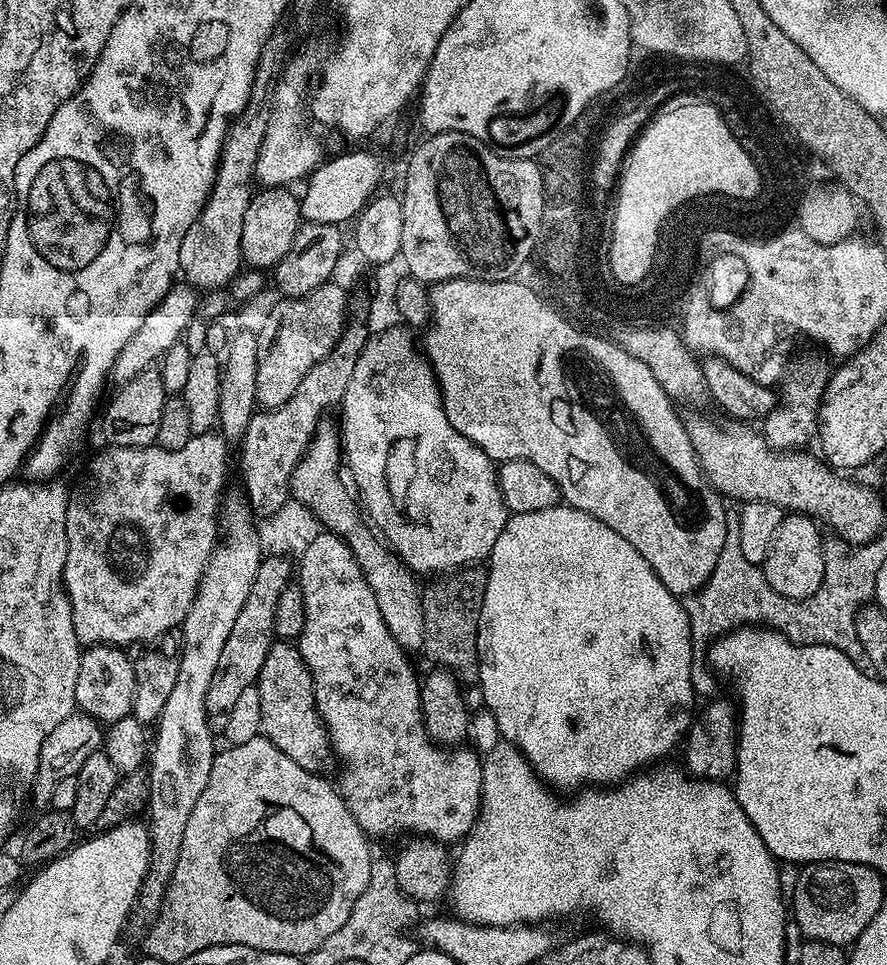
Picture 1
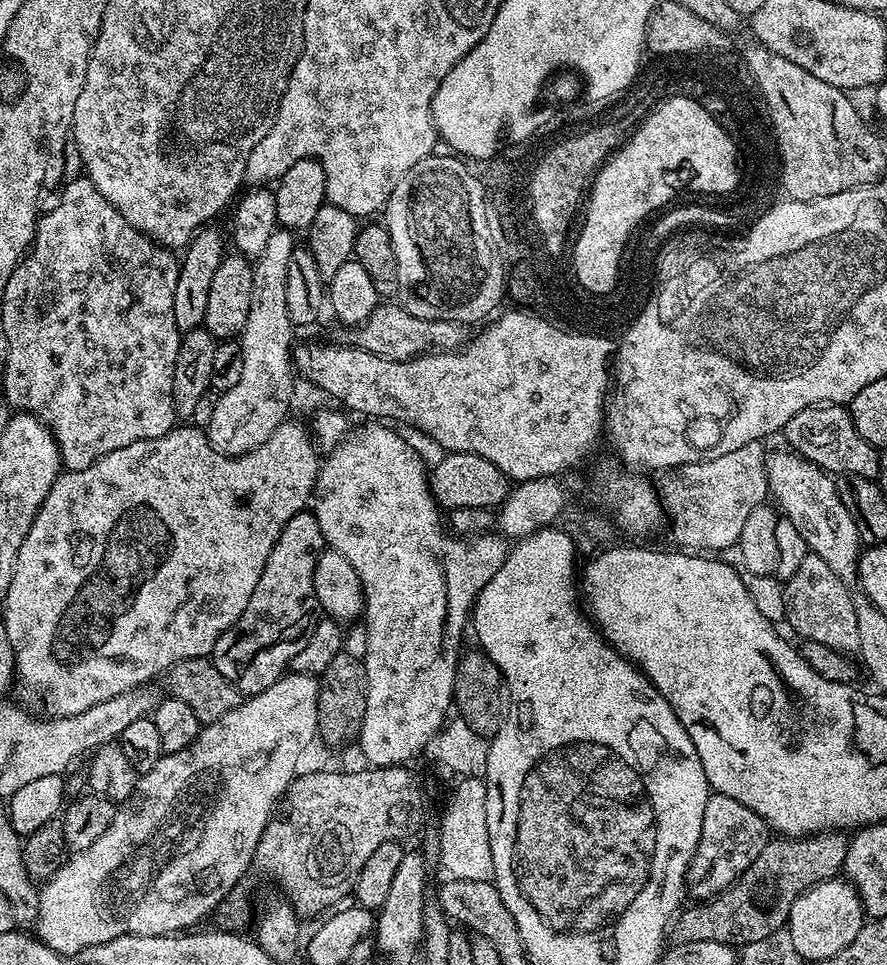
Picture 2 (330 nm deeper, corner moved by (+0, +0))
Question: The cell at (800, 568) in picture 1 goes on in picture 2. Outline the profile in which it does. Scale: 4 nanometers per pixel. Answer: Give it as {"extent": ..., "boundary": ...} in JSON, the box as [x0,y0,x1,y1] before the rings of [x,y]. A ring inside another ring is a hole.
{"extent":[782,554,859,654],"boundary":[[[809,554],[802,558],[798,570],[782,588],[782,616],[804,640],[822,642],[835,651],[852,654],[859,646],[858,619],[855,614],[856,601],[849,585],[834,574],[822,558]]]}

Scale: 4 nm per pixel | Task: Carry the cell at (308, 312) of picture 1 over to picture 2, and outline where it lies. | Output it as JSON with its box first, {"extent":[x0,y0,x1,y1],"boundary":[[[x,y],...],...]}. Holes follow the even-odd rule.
{"extent":[347,302,470,360],"boundary":[[[384,302],[372,311],[370,318],[348,336],[347,343],[387,360],[412,360],[430,352],[455,352],[464,347],[470,332],[458,321],[432,321],[407,312],[399,303]]]}

